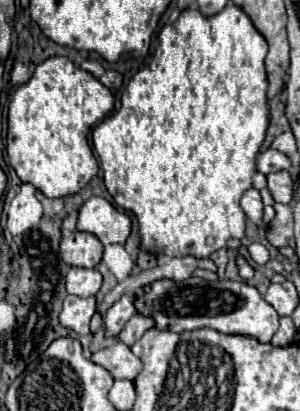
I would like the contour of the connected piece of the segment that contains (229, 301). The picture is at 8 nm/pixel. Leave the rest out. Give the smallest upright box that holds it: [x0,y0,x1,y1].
[134,276,279,342]

